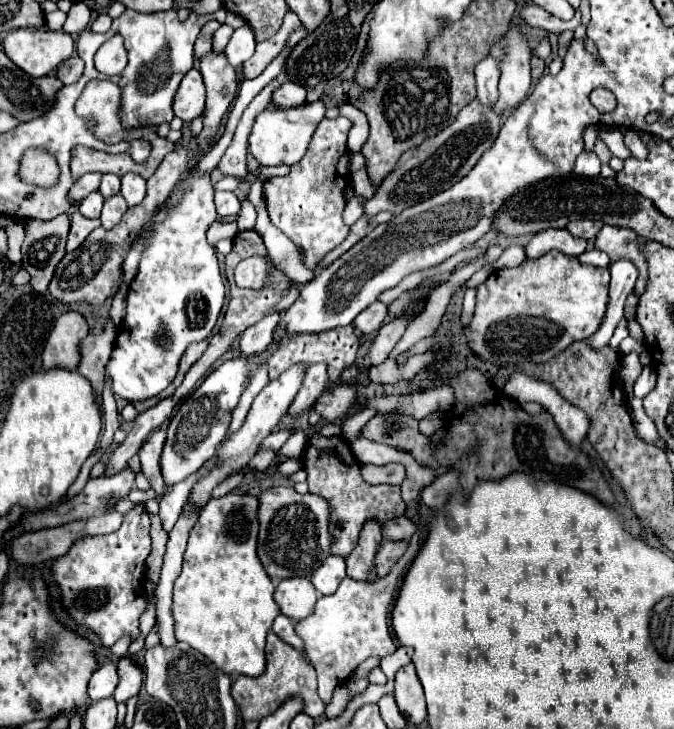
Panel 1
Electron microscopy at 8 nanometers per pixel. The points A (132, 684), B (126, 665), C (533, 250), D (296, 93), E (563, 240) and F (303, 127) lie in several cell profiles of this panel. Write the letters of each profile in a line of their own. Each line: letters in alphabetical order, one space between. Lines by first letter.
A B
C E
D
F

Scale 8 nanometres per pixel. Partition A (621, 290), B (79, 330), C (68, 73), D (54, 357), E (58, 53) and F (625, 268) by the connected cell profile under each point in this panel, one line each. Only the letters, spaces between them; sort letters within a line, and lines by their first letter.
A F
B D
C
E

